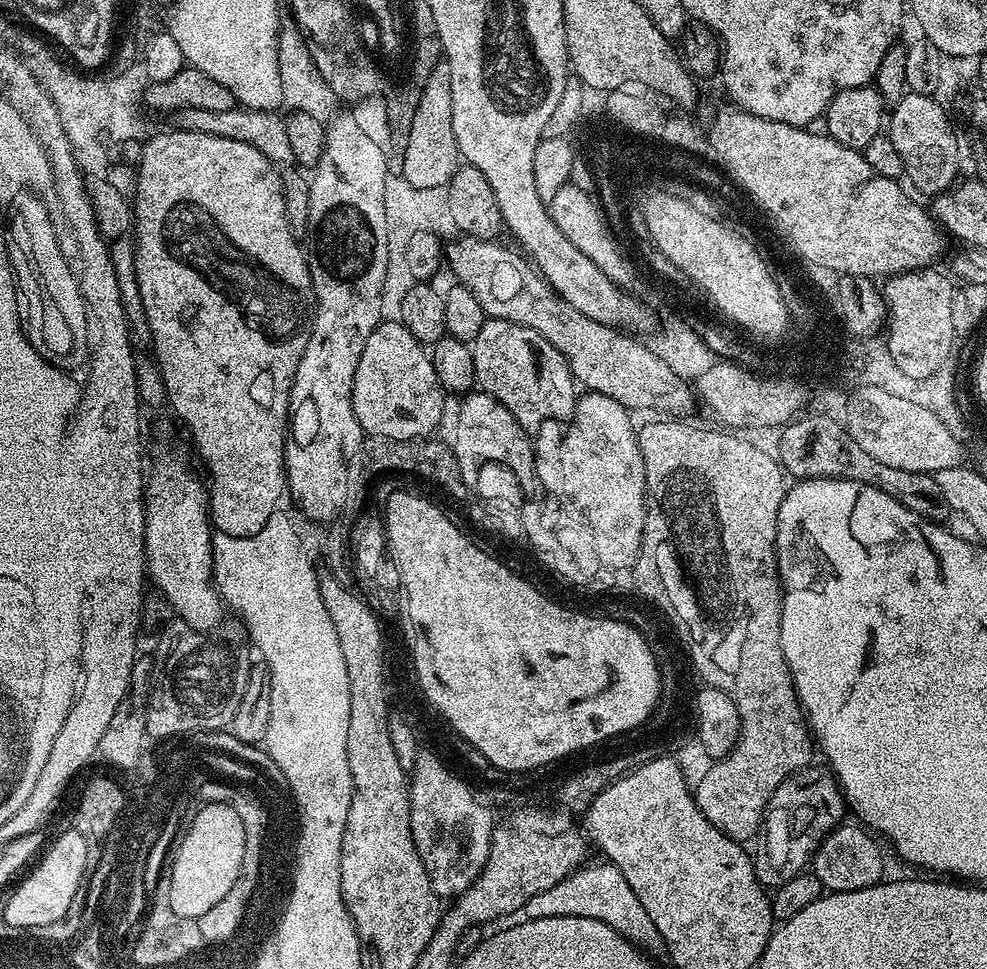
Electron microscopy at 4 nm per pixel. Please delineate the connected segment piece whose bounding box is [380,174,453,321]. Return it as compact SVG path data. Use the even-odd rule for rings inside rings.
M390 174L383 190L384 205L386 206L386 278L382 282L382 306L380 307L381 321L399 320L402 318L402 302L406 293L418 283L414 274L410 274L410 266L406 266L406 242L414 238L414 234L434 232L437 234L453 231L450 218L450 202L447 185L442 187L414 187L402 176Z

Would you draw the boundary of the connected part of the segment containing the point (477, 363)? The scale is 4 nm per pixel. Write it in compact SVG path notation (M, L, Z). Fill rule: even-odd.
M488 318L470 347L476 384L500 402L523 428L534 430L547 420L571 420L578 399L578 385L562 354L558 354L542 334L521 324Z

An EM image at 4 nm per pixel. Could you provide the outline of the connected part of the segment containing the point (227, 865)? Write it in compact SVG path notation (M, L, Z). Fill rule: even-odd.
M225 804L203 805L196 812L196 817L187 822L185 831L188 840L184 840L184 848L180 848L180 860L176 860L176 876L172 876L174 906L183 915L203 915L210 906L226 898L240 877L242 856L245 849L246 834L242 830L242 818L230 810Z

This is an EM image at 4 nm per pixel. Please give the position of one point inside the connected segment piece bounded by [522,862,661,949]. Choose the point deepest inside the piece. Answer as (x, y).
(599, 892)

